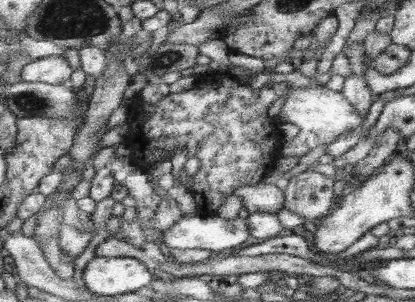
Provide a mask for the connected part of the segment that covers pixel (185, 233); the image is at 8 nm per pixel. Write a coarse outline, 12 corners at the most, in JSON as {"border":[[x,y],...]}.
{"border":[[182,217],[163,231],[174,248],[223,254],[250,240],[246,219]]}

